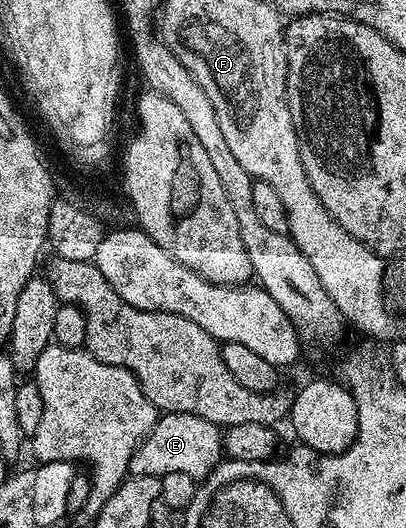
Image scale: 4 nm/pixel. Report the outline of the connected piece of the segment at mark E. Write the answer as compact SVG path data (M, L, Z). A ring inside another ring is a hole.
M177 412L169 414L160 413L155 427L147 433L131 457L130 473L134 476L153 476L154 478L166 479L166 474L188 474L194 480L202 480L219 465L224 457L223 435L220 427L214 426L209 420L201 420L201 416L193 416L189 412Z

